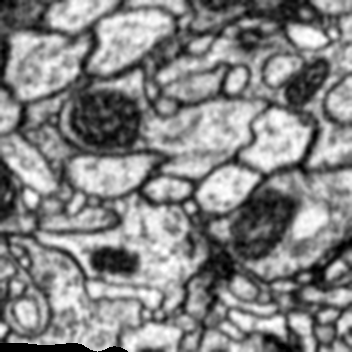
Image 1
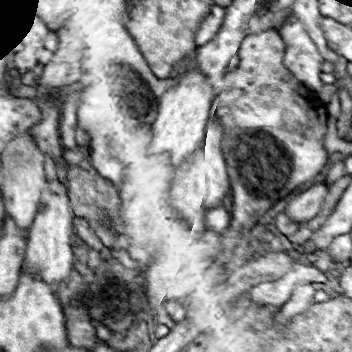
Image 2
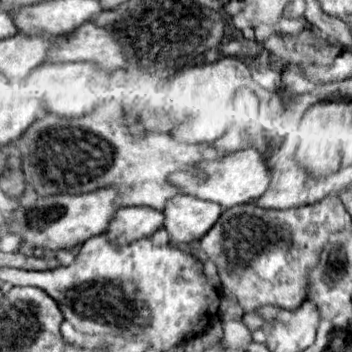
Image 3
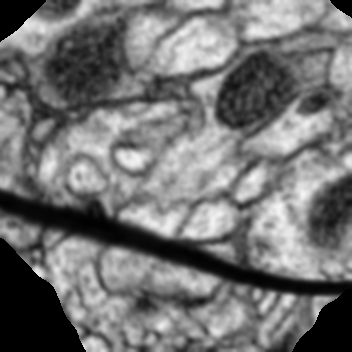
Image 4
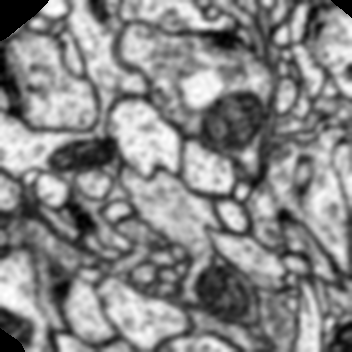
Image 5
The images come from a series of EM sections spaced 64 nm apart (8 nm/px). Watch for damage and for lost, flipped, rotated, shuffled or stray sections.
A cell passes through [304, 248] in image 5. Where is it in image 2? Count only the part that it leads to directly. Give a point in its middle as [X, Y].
[276, 121]

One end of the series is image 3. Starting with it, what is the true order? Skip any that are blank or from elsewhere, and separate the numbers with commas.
3, 4, 1, 5, 2

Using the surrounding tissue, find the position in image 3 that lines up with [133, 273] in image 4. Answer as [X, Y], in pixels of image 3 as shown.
[323, 237]

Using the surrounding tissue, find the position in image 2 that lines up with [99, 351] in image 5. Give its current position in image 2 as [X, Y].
[3, 234]

